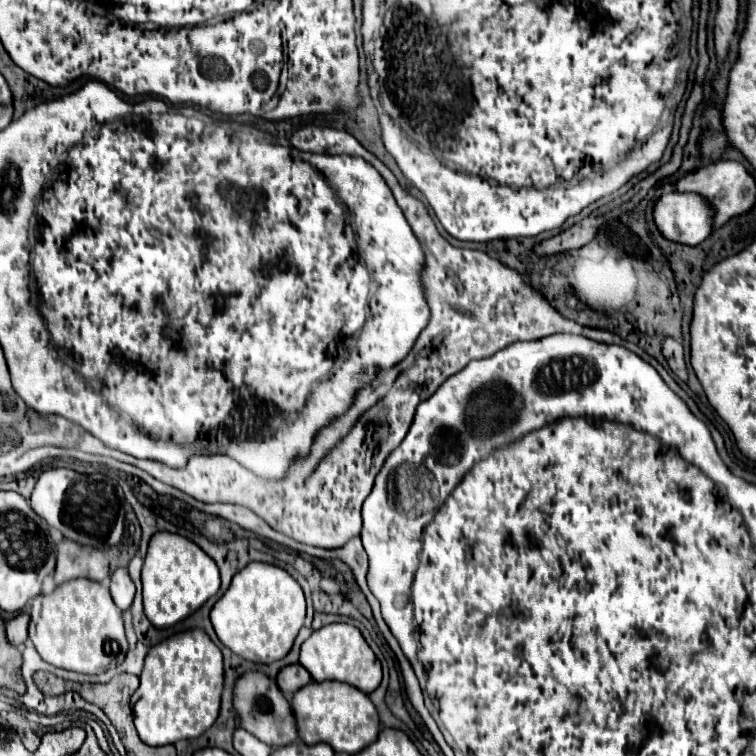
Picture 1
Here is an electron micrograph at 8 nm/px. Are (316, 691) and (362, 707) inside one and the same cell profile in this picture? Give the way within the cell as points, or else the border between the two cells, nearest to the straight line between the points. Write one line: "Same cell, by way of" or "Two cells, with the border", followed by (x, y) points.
Same cell, by way of (358, 698)

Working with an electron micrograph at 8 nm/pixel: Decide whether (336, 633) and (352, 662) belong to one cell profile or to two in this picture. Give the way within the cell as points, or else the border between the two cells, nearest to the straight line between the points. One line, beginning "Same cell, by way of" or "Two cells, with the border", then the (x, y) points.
Same cell, by way of (346, 636)

